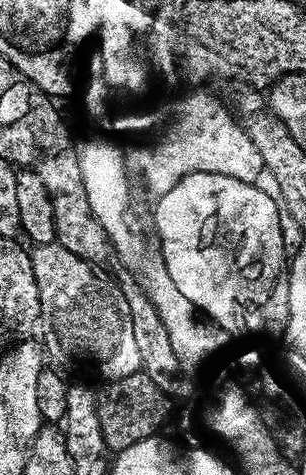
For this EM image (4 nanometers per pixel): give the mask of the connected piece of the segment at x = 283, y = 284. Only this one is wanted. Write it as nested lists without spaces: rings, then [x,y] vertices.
[[[192,173],[177,181],[168,193],[157,196],[158,205],[154,209],[154,227],[158,230],[158,239],[162,242],[161,262],[166,264],[172,281],[176,281],[176,287],[188,301],[203,316],[209,317],[217,326],[226,332],[227,336],[238,339],[259,339],[262,343],[274,343],[283,338],[286,333],[286,322],[288,321],[288,285],[290,277],[288,274],[288,258],[285,253],[284,237],[282,236],[284,226],[284,215],[280,210],[280,203],[262,193],[254,184],[245,184],[233,177],[220,176],[219,173]]]

